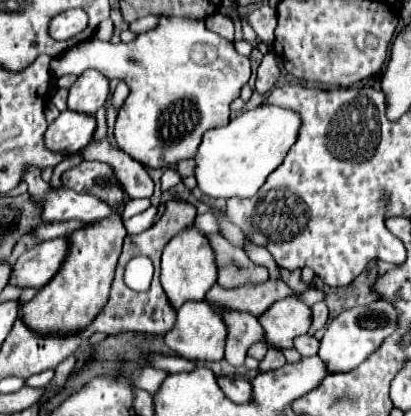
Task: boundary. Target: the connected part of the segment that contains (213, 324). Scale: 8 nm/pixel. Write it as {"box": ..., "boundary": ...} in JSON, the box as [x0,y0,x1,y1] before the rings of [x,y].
{"box":[164,302,226,360],"boundary":[[[186,302],[178,310],[176,324],[172,332],[164,336],[166,346],[178,352],[182,358],[188,360],[222,360],[224,358],[224,342],[226,342],[226,324],[222,322],[220,314],[210,308],[208,302]]]}

